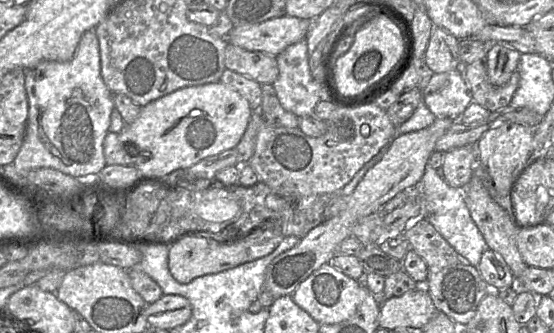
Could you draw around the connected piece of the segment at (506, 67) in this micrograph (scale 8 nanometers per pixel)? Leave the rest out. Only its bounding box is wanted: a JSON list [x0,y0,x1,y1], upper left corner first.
[487,44,521,87]

